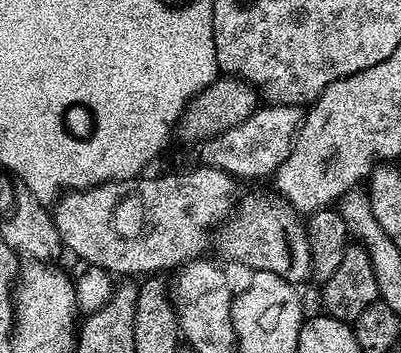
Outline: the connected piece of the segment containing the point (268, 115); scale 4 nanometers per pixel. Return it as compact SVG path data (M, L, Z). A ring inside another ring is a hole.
M261 105L247 121L227 129L213 139L200 144L200 162L207 167L218 167L238 181L244 179L265 179L276 176L279 165L291 153L297 133L303 122L303 111L287 105Z

